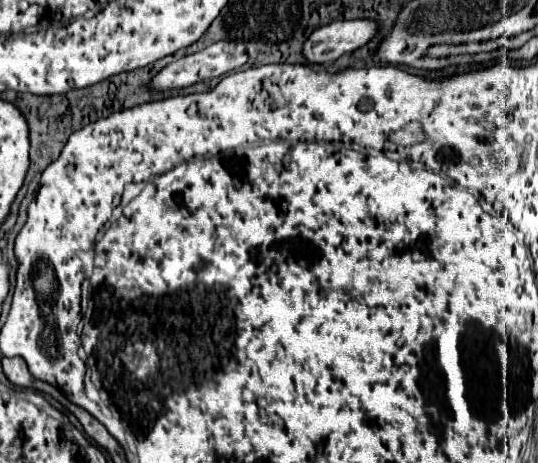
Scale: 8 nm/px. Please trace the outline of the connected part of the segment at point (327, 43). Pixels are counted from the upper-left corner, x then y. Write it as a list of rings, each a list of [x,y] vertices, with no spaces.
[[[353,19],[353,21],[333,21],[309,37],[305,43],[305,57],[309,63],[329,63],[345,53],[351,53],[367,45],[379,31],[377,21]]]

